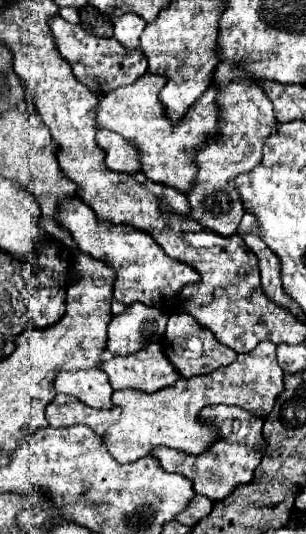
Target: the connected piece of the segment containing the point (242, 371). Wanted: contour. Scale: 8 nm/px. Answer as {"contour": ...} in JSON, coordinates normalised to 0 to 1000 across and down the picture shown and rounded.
{"contour":[[[859,637],[840,644],[833,655],[807,663],[781,663],[742,689],[716,689],[676,704],[644,704],[624,712],[585,708],[559,727],[533,727],[493,742],[467,738],[461,753],[448,745],[422,749],[415,742],[382,749],[376,738],[376,760],[330,768],[330,764],[271,760],[239,742],[193,738],[147,764],[147,783],[160,798],[219,798],[219,794],[291,798],[337,824],[356,850],[382,865],[408,869],[480,854],[500,835],[546,835],[618,850],[650,850],[703,820],[696,801],[663,798],[644,783],[663,760],[755,757],[873,779],[899,757],[899,742],[912,742],[918,730],[925,730],[925,693],[905,682],[899,648]]]}

